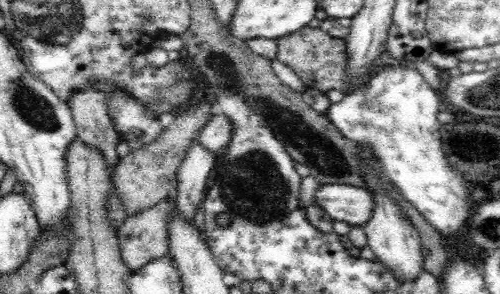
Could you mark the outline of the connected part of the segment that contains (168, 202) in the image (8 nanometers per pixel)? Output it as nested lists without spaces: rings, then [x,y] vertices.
[[[165,198],[153,207],[145,208],[143,211],[128,215],[123,223],[117,228],[120,243],[120,254],[123,263],[134,273],[141,269],[150,260],[164,256],[168,252],[168,215],[172,211],[172,199]]]

